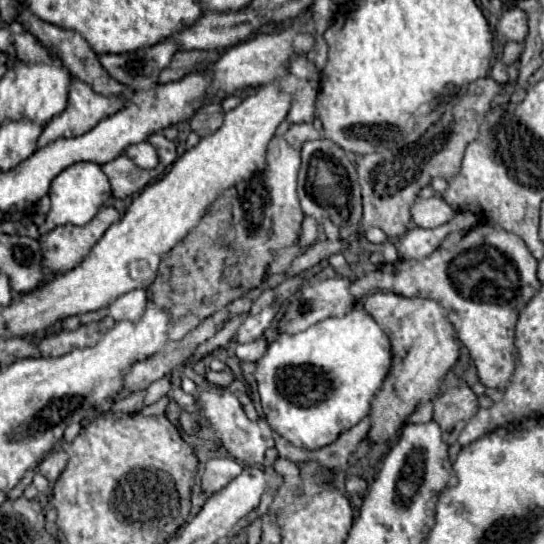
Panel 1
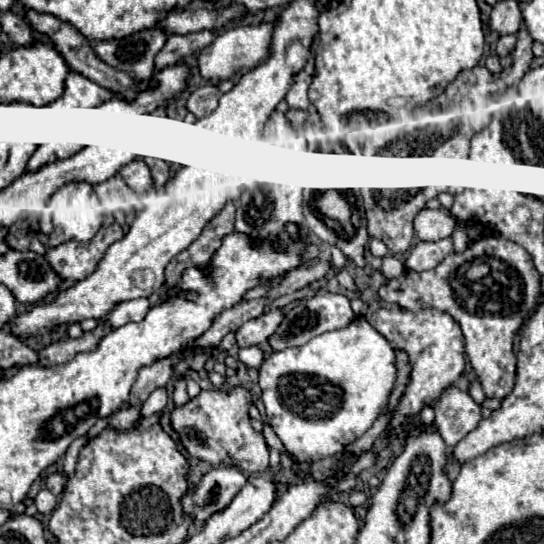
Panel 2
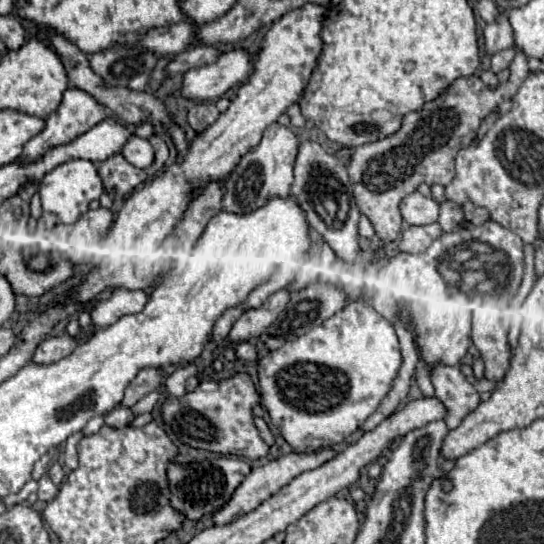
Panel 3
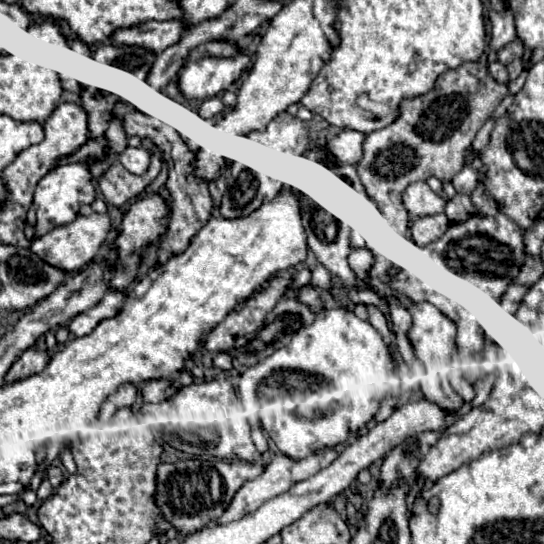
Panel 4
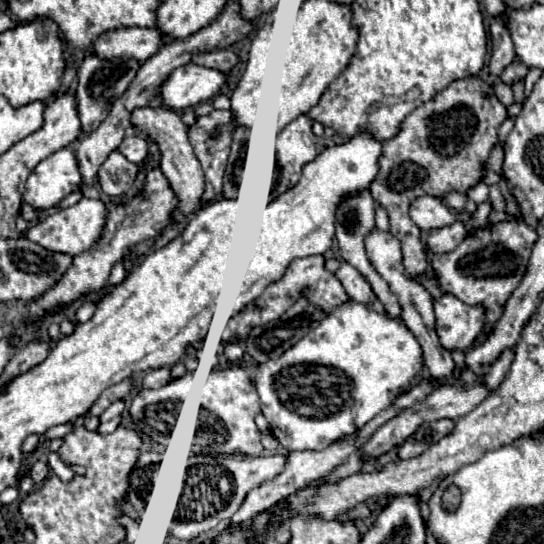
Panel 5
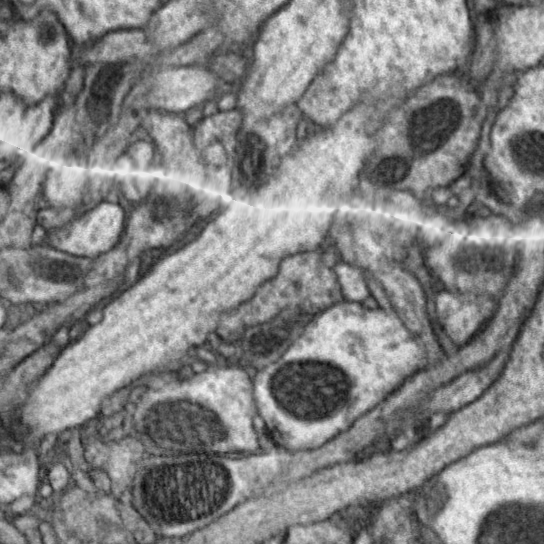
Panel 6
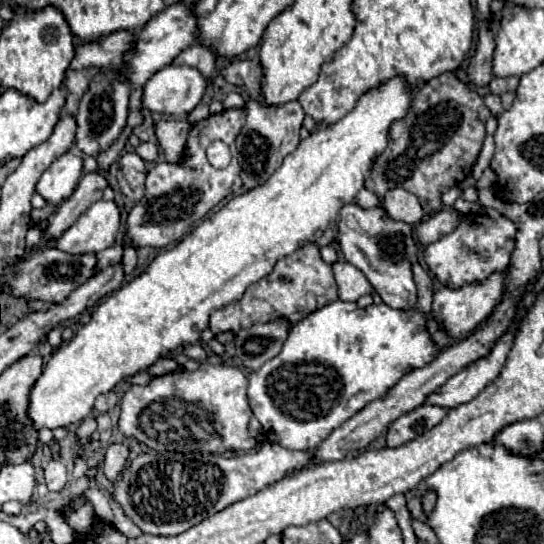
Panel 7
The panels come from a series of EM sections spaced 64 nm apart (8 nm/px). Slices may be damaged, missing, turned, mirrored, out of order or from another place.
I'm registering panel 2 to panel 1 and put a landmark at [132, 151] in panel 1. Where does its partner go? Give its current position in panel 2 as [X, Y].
[125, 171]

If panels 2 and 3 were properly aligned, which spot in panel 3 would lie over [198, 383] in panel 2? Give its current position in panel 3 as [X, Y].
[199, 380]

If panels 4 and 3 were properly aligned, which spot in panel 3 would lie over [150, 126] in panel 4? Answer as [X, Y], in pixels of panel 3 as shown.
[155, 116]

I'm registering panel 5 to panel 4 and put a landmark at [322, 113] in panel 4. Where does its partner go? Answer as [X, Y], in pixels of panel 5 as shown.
[333, 126]

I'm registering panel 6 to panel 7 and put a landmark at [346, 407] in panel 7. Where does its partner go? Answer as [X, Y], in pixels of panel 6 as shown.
[350, 408]

